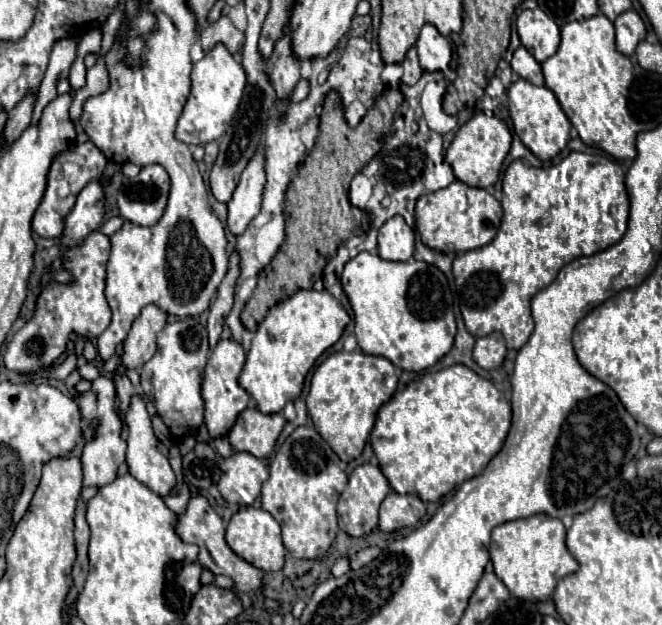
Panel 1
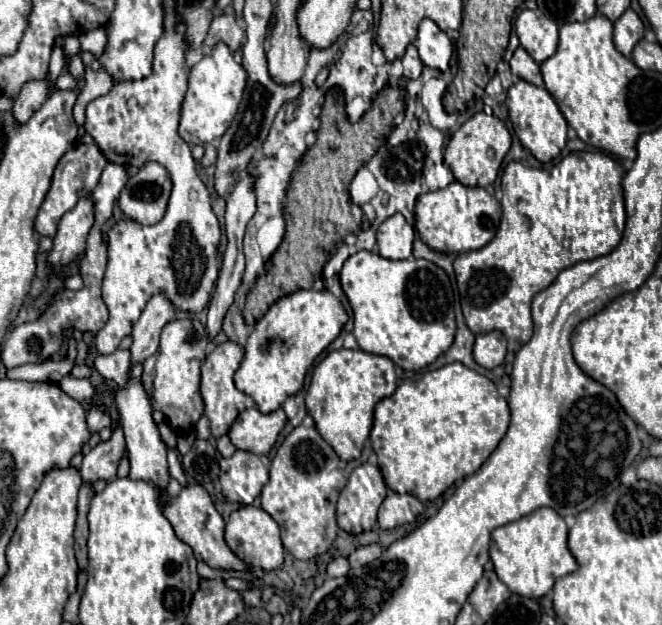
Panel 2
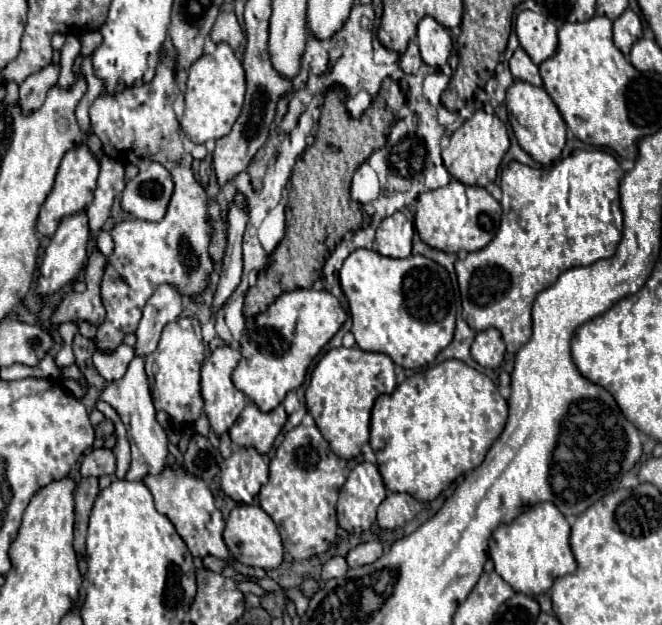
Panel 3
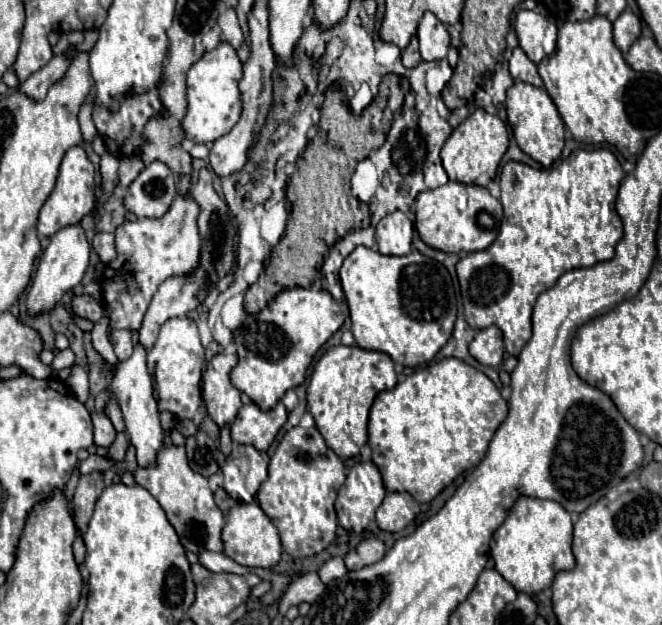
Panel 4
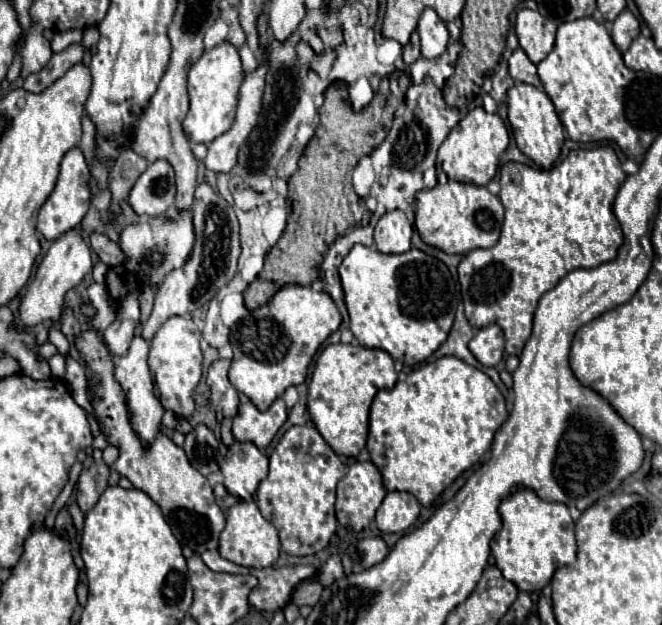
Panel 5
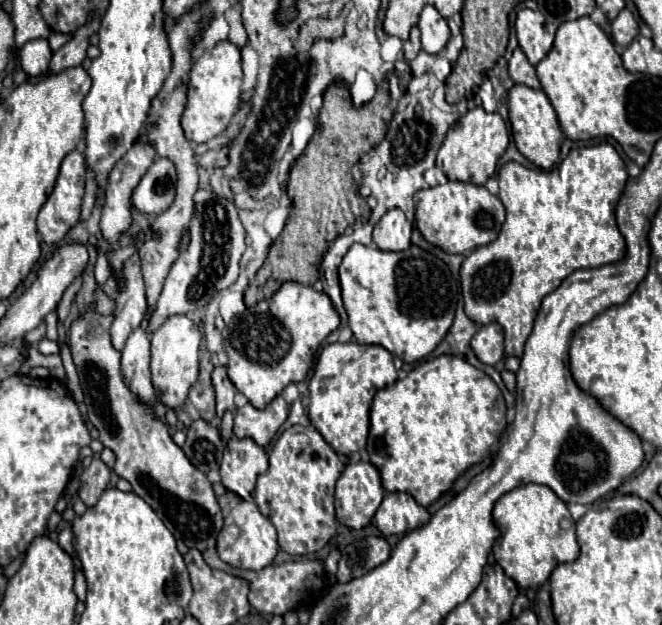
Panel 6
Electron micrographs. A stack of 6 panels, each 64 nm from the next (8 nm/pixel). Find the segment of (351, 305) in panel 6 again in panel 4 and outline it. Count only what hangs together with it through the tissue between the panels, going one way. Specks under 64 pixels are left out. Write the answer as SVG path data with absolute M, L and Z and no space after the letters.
M358 246L340 268L340 282L348 300L352 334L364 350L388 354L410 368L428 364L450 340L456 320L456 296L448 270L418 250L406 256L384 256Z

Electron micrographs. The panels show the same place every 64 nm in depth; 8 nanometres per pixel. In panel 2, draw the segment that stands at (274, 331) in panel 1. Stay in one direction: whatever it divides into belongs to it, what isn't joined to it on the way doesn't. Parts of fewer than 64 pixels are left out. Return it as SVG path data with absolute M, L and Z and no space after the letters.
M298 290L280 298L256 322L248 338L244 360L234 376L236 388L252 396L262 414L270 414L282 408L286 398L300 392L304 386L306 370L310 370L326 346L336 340L346 322L346 310L328 290Z

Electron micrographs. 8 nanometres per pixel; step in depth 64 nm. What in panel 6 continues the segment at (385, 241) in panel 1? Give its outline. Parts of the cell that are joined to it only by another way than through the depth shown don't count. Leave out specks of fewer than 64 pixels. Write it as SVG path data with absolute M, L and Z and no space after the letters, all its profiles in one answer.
M394 208L394 210L388 210L374 226L372 238L380 250L400 252L410 248L410 234L412 234L412 224L406 220L402 210Z

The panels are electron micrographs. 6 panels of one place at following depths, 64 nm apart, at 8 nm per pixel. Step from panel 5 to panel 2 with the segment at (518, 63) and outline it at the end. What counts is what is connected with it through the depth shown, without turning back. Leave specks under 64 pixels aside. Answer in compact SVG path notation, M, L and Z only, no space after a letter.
M518 46L518 50L514 52L514 56L510 60L510 68L512 68L514 76L518 76L518 78L522 78L534 86L544 86L540 66L532 60L532 56L522 46Z

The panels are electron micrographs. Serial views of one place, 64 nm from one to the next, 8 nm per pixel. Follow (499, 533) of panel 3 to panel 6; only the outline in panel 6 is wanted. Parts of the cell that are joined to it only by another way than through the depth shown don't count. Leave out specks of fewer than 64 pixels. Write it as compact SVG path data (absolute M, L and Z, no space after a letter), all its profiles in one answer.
M526 484L504 494L496 502L492 516L500 530L492 554L502 566L504 574L512 578L522 590L540 588L558 564L576 560L580 552L574 534L574 520L566 504L556 498L548 486Z

